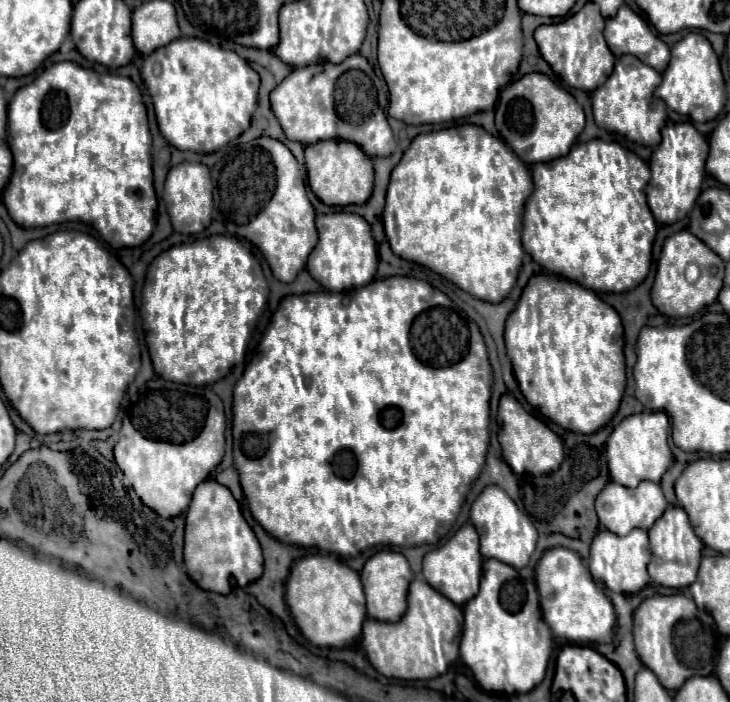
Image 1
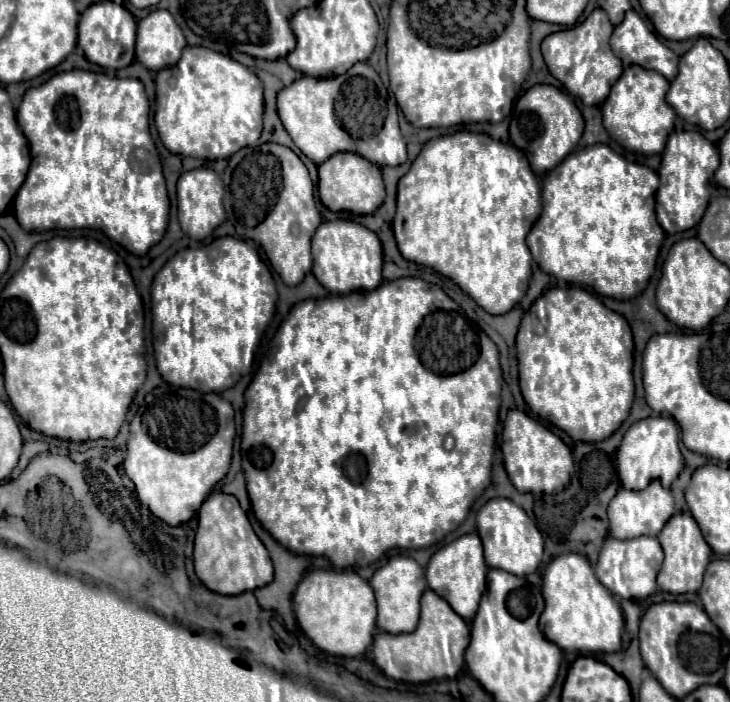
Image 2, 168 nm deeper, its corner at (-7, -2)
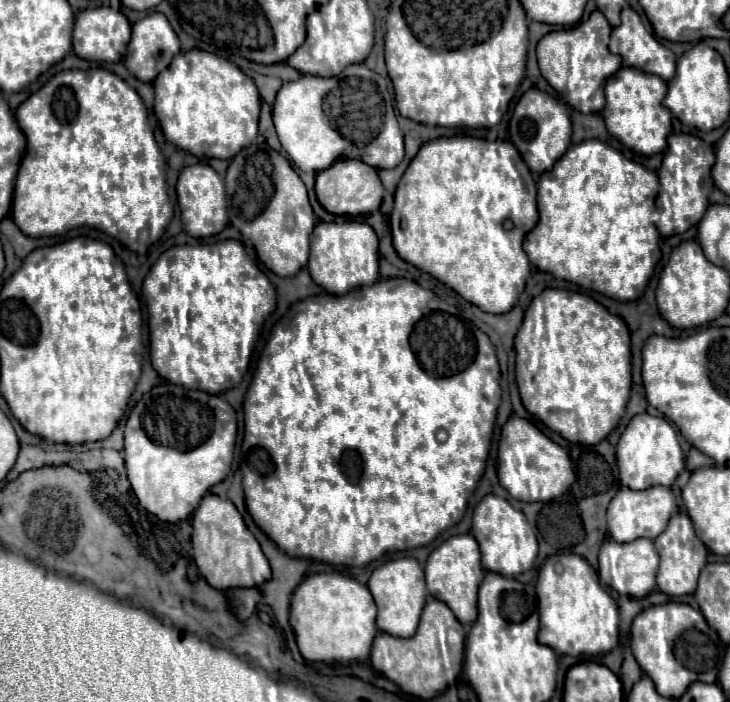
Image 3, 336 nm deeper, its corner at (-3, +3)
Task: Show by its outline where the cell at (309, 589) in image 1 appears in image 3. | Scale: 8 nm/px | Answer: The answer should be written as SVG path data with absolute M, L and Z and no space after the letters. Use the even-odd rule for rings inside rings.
M342 573L308 575L292 595L290 623L300 653L308 661L366 661L376 629L376 603L368 587Z

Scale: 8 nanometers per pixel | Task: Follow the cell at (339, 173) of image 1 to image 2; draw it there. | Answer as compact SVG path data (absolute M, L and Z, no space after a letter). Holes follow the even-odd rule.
M334 154L328 162L318 166L318 196L320 202L332 212L352 212L352 214L372 214L384 202L384 182L382 172L376 164L360 158L358 154Z

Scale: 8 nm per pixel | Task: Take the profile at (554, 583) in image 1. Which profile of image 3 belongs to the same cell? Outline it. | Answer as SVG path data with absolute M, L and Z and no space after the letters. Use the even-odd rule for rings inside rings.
M556 553L540 567L536 581L540 643L564 655L600 655L618 645L618 605L600 585L594 569L576 553Z

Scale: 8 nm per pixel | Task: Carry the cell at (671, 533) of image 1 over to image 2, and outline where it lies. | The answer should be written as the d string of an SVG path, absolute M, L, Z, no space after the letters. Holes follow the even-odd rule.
M678 512L674 514L664 530L658 534L658 540L664 550L664 562L658 572L658 586L664 592L670 594L686 594L686 592L698 592L702 584L704 570L710 562L710 546L704 542L704 536L700 534L700 528L696 526L690 512Z

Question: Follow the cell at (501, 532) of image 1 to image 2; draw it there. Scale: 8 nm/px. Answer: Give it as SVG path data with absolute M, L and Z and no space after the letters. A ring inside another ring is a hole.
M494 498L480 508L476 520L478 520L478 536L484 544L484 558L490 568L502 568L516 576L528 576L538 570L544 540L520 506L516 506L512 500L506 498Z

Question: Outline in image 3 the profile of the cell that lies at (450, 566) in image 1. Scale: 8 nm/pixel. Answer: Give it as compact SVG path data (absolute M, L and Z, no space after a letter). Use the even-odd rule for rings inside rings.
M456 535L450 537L444 545L434 549L426 561L426 587L432 597L444 601L460 623L476 621L476 593L478 585L484 577L484 569L480 565L480 549L472 535Z

